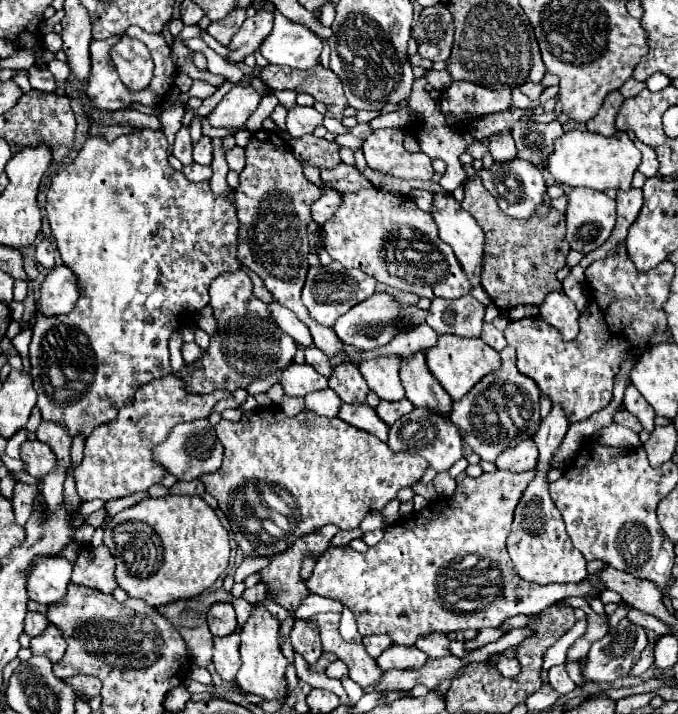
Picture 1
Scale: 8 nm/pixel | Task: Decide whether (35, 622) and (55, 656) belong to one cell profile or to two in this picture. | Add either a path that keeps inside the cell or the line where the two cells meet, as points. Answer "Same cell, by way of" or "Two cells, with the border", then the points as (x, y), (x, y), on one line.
Two cells, with the border (31, 638), (36, 637), (36, 635), (41, 635), (42, 631), (46, 629), (49, 623)

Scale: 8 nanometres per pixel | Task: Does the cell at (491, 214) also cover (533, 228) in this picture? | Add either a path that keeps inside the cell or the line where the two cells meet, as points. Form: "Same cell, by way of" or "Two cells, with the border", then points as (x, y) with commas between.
Same cell, by way of (512, 227)

